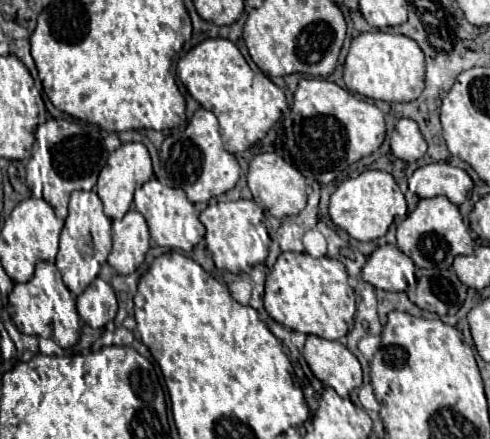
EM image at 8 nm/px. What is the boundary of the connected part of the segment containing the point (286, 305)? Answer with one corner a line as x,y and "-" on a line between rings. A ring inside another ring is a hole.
284,252
276,260
274,270
268,274
264,306
266,312
288,330
338,340
346,336
354,322
356,296
340,260
328,256
312,258
306,252

